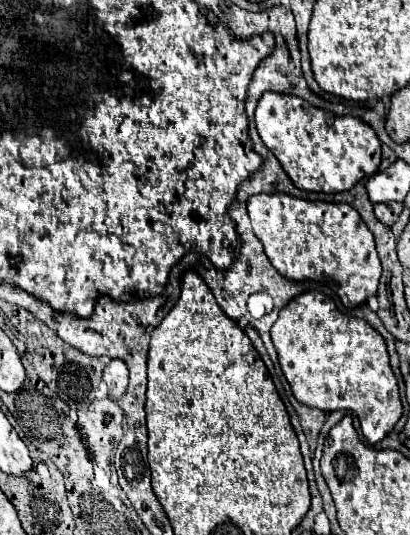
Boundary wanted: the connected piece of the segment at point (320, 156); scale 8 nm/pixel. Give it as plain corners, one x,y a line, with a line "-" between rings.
264,93
256,107
256,129
286,175
302,191
348,191
360,179
376,173
380,165
380,141
368,123
358,117
338,117
294,95

